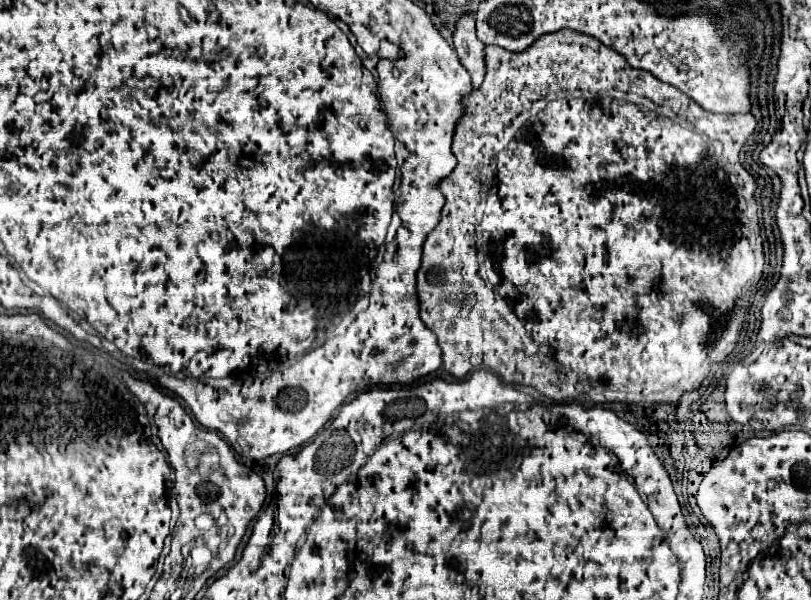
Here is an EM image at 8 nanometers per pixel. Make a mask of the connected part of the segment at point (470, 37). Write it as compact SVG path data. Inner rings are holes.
M465 15L453 33L453 45L461 65L471 73L473 89L479 89L485 79L485 45L475 35L475 19Z

